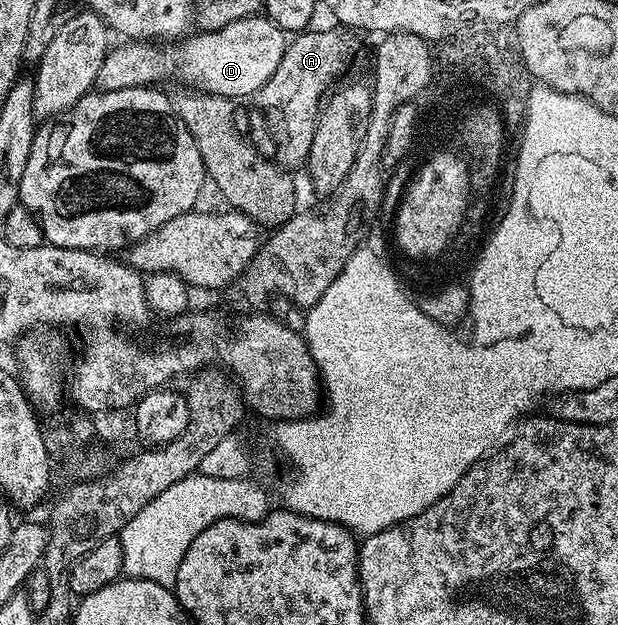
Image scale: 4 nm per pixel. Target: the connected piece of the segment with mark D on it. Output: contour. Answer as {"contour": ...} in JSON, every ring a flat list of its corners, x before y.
{"contour":[[253,16,234,20,234,24,226,24,226,28,221,30,196,32,183,40,172,40,167,44,161,44,156,40,124,40,121,43,121,46,113,45,109,49,108,55,102,60,102,68,98,68,96,86,100,90,152,86,157,84,156,82,168,82,171,78,177,78,180,82,186,82,187,87,195,88,197,91,239,100,238,98,248,98,251,94,252,97,259,95,266,80,274,76,274,68,282,64,282,56,286,52,289,39,285,31,273,24,267,16]]}

